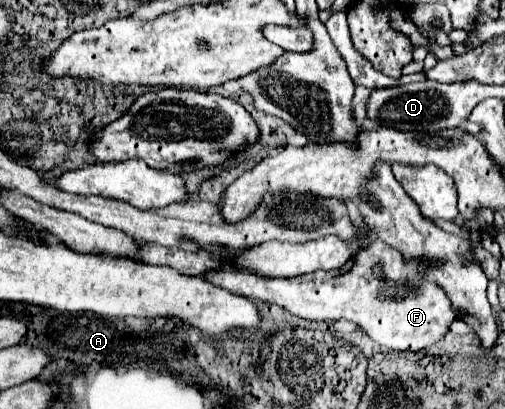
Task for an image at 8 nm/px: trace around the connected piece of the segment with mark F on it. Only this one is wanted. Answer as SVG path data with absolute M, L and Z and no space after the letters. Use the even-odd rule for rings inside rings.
M374 240L368 250L360 250L344 268L332 272L312 272L296 278L256 278L254 274L224 266L206 272L202 278L232 294L282 306L304 320L330 322L346 318L356 322L376 344L402 352L432 346L448 332L450 322L458 316L444 290L424 278L422 266L414 260L404 262L402 254L382 240ZM376 262L382 262L386 280L374 278L372 266Z

